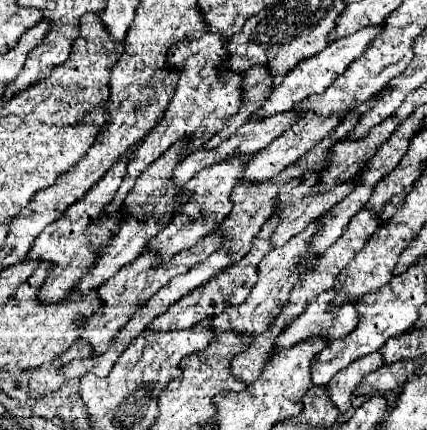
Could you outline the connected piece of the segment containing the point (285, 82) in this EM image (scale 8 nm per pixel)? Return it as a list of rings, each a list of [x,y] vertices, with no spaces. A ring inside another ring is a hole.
[[[385,23],[363,27],[363,29],[359,29],[353,35],[347,35],[347,37],[331,41],[329,47],[325,47],[321,53],[317,53],[317,55],[309,57],[309,59],[303,59],[301,63],[297,63],[297,67],[293,67],[285,75],[275,75],[275,79],[273,79],[273,93],[271,93],[269,101],[265,103],[265,107],[261,107],[261,111],[255,111],[253,119],[265,117],[265,115],[275,115],[275,113],[281,113],[281,111],[289,111],[297,103],[305,101],[309,95],[325,91],[333,83],[333,79],[337,79],[337,75],[341,75],[341,71],[345,71],[345,67],[349,67],[349,63],[353,63],[353,59],[363,55],[363,51],[369,47],[369,43],[381,31],[385,31]]]

